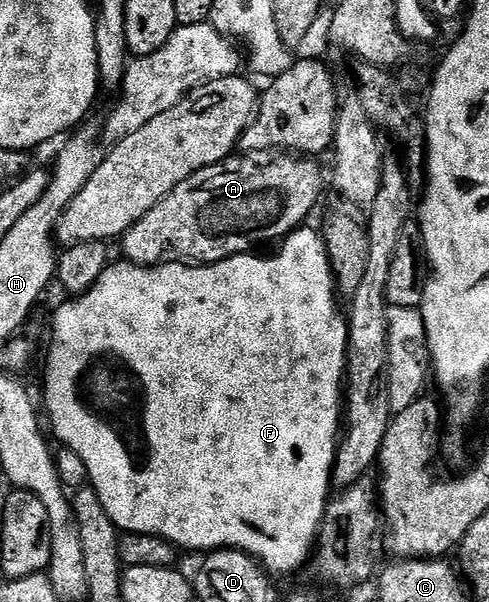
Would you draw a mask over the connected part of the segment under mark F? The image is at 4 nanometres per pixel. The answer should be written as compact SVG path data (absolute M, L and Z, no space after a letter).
M303 227L294 230L289 237L281 242L282 250L275 257L258 257L254 253L242 253L238 257L229 257L223 261L215 261L213 265L200 265L197 263L183 263L180 261L167 261L161 265L131 265L129 263L111 263L96 279L96 283L88 292L66 299L62 306L54 313L54 334L50 337L50 354L46 357L46 409L50 412L50 421L54 424L54 433L59 437L61 444L80 455L87 468L89 484L100 495L100 503L104 503L104 511L117 525L122 533L143 533L156 535L169 541L179 550L206 549L217 551L219 549L240 549L253 557L263 569L274 573L294 573L306 560L311 560L312 550L316 545L318 530L322 527L322 516L326 514L328 498L332 490L332 474L334 472L334 456L338 454L340 444L340 418L344 413L344 378L346 376L346 326L345 316L338 317L334 310L334 297L336 286L334 272L330 270L330 260L326 254L325 240L317 228Z

